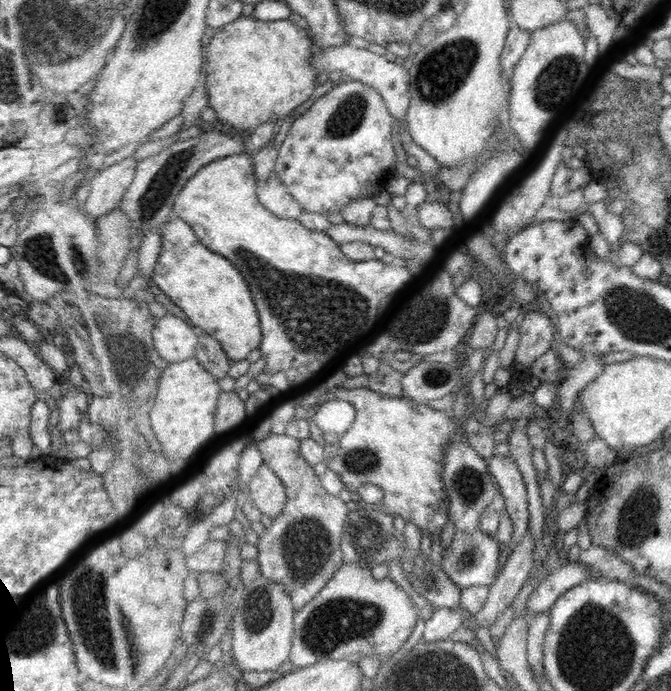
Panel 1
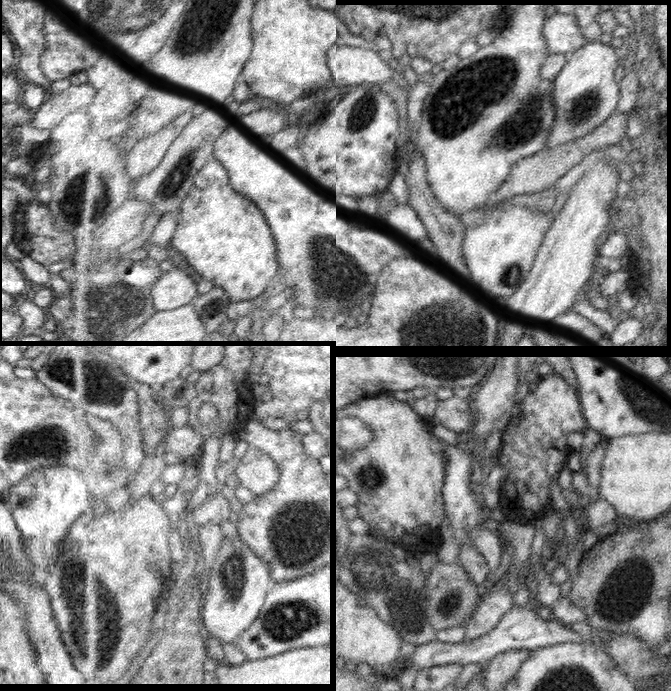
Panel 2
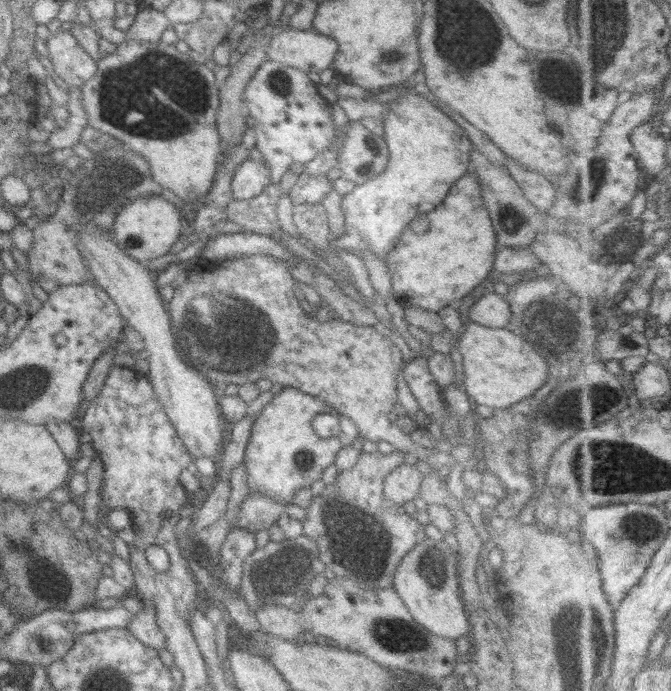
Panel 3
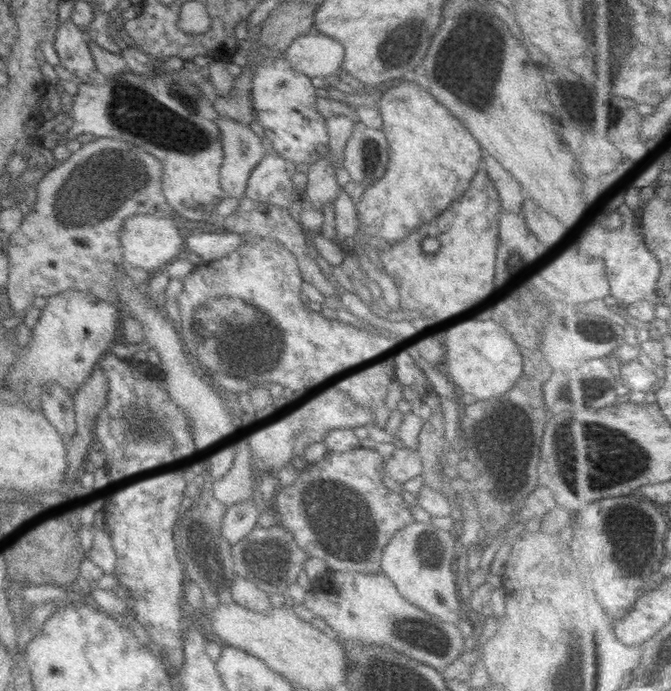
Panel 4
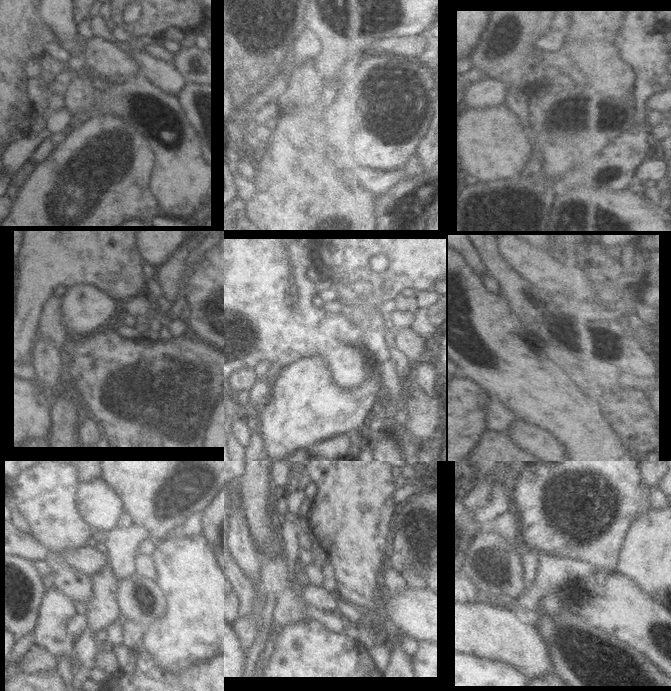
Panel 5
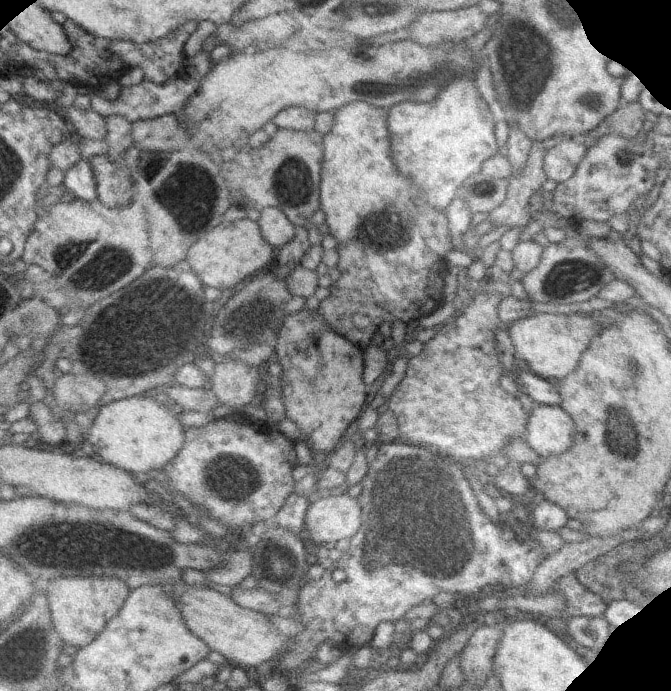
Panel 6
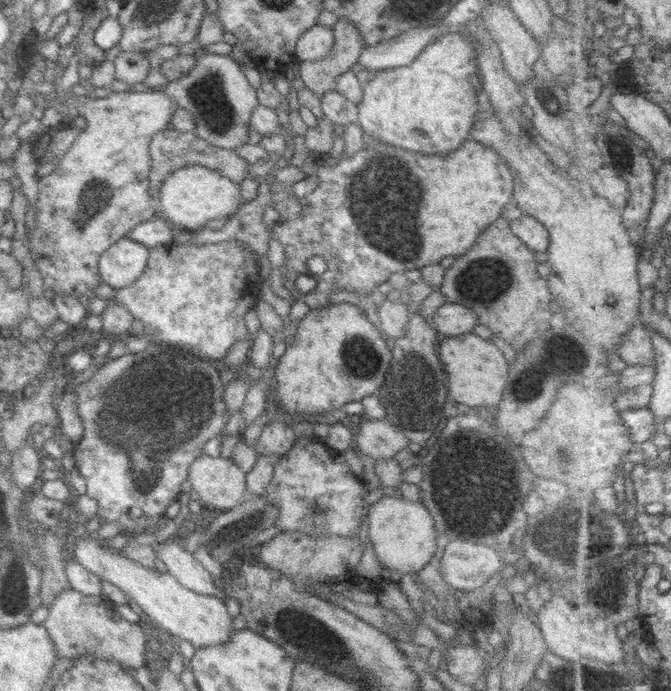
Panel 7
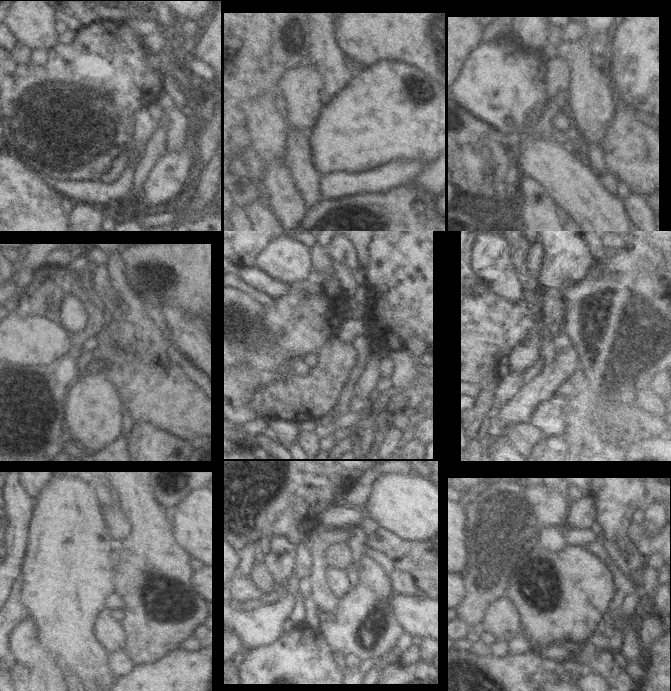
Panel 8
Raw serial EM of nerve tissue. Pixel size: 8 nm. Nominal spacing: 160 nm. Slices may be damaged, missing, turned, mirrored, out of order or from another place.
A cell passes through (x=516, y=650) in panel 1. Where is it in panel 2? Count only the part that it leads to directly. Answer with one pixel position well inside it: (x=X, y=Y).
(x=504, y=668)

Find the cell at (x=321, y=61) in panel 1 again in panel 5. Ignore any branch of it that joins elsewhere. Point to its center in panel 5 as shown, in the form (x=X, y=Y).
(x=95, y=501)

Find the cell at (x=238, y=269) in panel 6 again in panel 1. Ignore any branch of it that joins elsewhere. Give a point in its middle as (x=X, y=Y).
(x=185, y=410)

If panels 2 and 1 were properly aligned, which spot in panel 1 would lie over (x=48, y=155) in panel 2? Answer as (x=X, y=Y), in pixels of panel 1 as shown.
(x=3, y=213)

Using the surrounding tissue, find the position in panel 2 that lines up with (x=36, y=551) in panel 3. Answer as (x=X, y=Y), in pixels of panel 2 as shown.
(x=641, y=562)

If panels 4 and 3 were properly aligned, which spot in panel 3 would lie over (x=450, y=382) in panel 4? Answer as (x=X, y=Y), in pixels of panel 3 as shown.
(x=453, y=389)

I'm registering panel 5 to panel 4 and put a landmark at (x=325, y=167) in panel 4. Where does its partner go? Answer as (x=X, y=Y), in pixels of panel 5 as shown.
(x=105, y=619)

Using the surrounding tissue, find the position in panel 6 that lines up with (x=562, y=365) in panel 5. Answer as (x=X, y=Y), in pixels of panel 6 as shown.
(x=333, y=37)

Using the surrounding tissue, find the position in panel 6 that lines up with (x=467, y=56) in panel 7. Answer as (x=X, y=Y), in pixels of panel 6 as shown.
(x=448, y=48)

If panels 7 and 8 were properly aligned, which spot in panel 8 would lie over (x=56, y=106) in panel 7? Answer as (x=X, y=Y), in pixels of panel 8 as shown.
(x=285, y=429)

